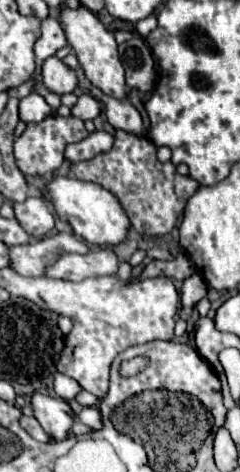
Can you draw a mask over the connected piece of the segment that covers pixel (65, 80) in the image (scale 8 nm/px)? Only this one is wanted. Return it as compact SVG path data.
M53 55L53 57L45 59L45 63L43 63L43 83L49 91L53 91L57 95L65 95L75 89L77 75L71 67L67 67L61 59L57 59Z

